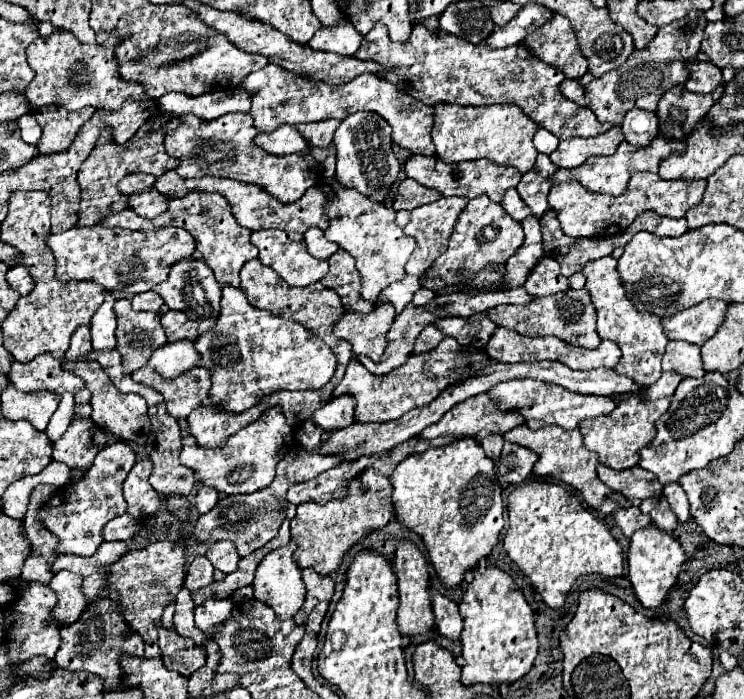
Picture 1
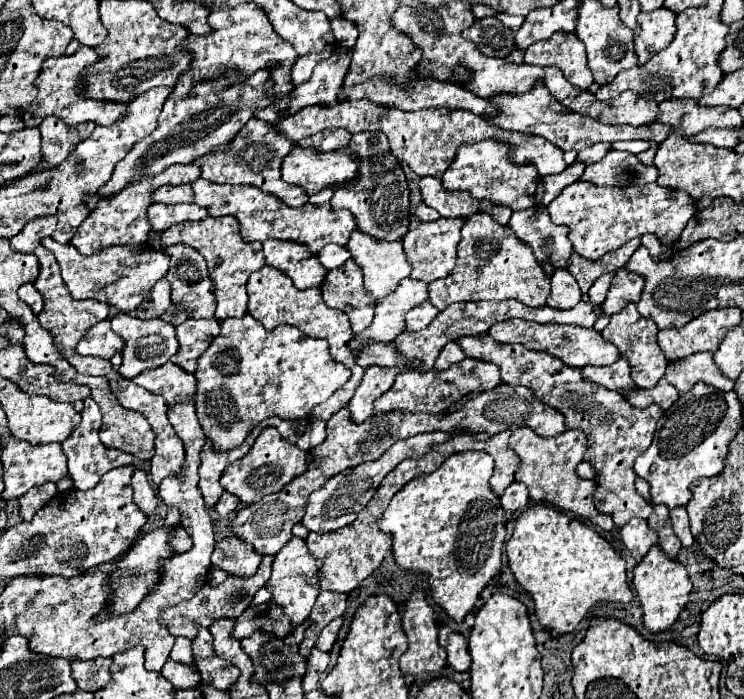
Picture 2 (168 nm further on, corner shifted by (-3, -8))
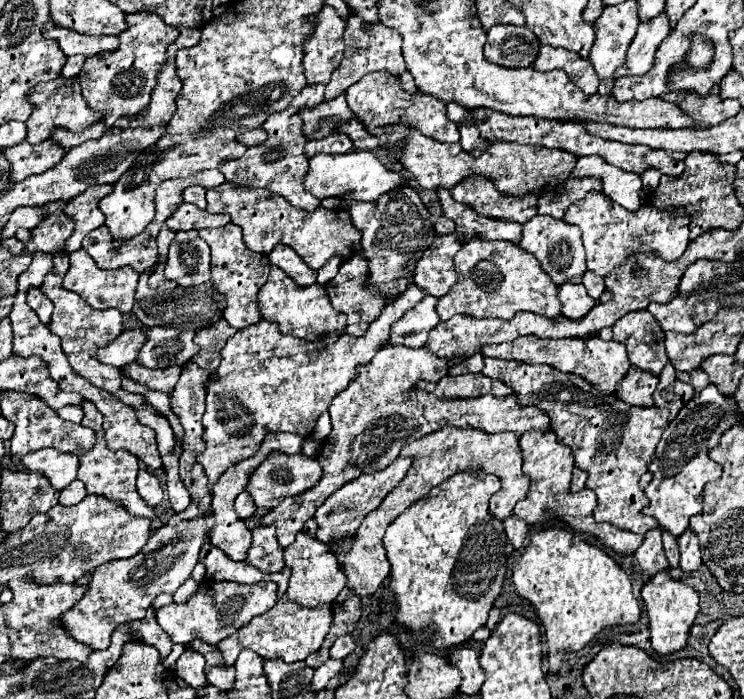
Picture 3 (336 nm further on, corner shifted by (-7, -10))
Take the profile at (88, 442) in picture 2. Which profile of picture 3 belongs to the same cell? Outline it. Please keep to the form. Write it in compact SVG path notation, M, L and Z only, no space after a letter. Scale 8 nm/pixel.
M83 402L81 404L85 416L83 416L83 426L89 426L91 430L95 430L97 434L97 444L79 458L79 474L77 478L81 482L85 482L87 486L87 494L99 494L99 496L105 496L121 506L127 508L127 512L131 516L143 516L143 518L149 518L151 520L151 532L159 530L163 526L159 514L157 514L157 508L151 508L147 506L141 496L137 494L135 490L135 476L137 476L137 470L139 470L139 462L133 454L129 454L127 450L109 450L107 444L105 444L105 434L103 434L103 428L101 428L101 422L103 422L103 416L99 414L99 410L91 404L91 402Z

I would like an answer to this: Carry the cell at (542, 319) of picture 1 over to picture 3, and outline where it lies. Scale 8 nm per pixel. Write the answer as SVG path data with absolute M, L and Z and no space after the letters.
M521 336L513 342L503 342L503 344L483 348L483 356L503 358L503 360L519 360L519 362L527 362L527 364L549 364L561 372L583 376L583 380L587 380L589 384L599 388L599 392L605 396L617 394L617 386L631 366L631 362L627 358L625 344L615 342L615 340L605 342L599 336L589 338L589 340L581 340L581 338L541 340L537 336Z

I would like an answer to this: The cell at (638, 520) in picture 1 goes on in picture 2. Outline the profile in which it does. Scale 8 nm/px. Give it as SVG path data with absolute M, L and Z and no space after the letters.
M633 518L633 522L627 522L627 526L623 526L619 534L623 544L627 546L627 550L633 552L637 562L647 554L647 550L653 544L657 544L657 534L647 526L647 522L639 518Z

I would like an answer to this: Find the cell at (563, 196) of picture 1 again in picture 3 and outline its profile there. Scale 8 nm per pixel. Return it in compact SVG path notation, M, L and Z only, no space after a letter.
M587 194L583 200L571 204L565 216L567 224L575 224L583 230L583 244L587 250L587 268L597 276L607 276L613 268L621 268L629 256L653 252L659 258L673 262L677 260L689 244L689 216L679 210L679 214L669 214L645 204L637 212L629 212L615 204L605 194Z

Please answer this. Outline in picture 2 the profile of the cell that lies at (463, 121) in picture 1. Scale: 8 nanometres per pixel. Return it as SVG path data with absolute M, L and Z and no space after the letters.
M475 142L459 146L455 154L455 162L443 174L443 186L447 190L469 190L477 200L485 198L495 204L505 204L511 210L525 210L535 206L535 186L539 182L539 172L535 166L515 166L511 162L511 146L503 146L503 142Z

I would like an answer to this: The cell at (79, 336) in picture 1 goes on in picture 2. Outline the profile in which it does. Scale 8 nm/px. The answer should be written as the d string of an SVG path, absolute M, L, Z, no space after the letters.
M103 320L103 322L95 324L91 330L87 330L87 334L77 344L79 354L99 356L99 358L107 358L107 360L121 348L123 348L123 340L121 340L121 336L117 336L111 330L109 320Z

